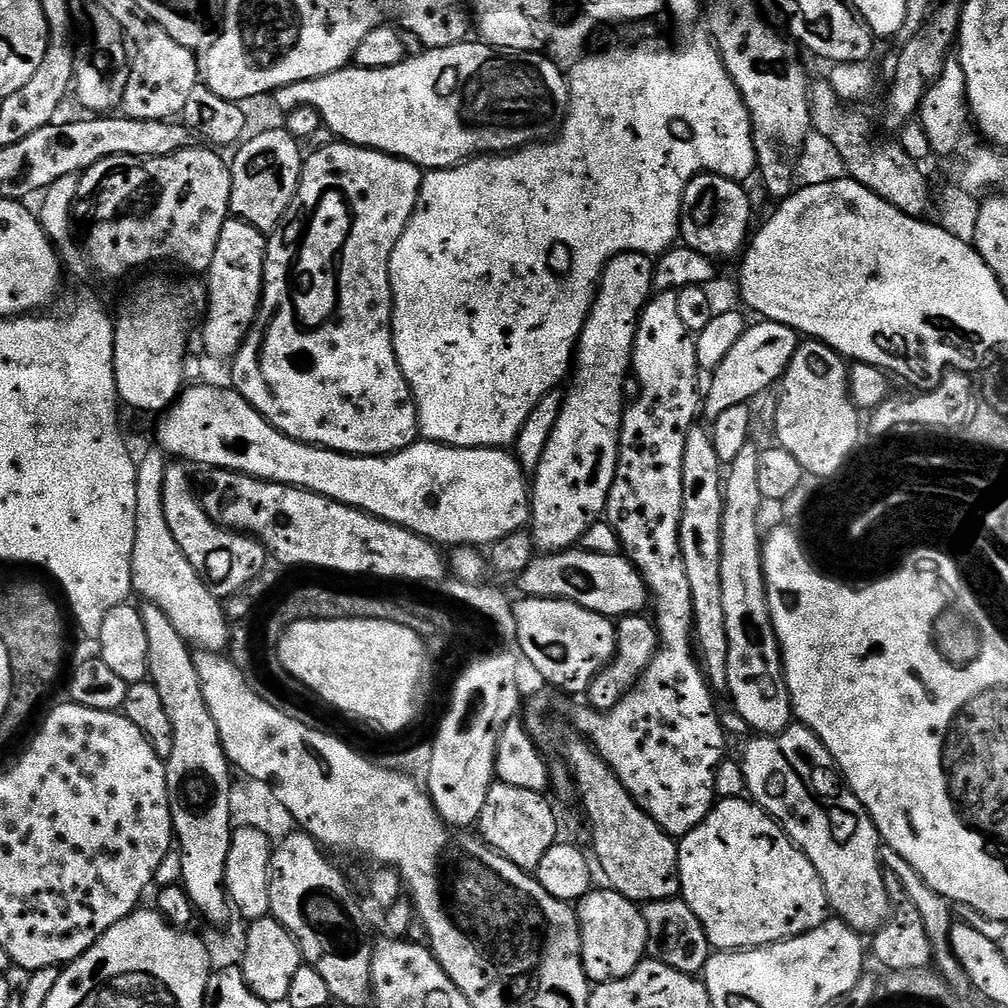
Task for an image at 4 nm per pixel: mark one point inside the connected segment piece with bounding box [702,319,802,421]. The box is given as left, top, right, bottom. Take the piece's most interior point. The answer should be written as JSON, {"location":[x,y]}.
{"location":[759,359]}

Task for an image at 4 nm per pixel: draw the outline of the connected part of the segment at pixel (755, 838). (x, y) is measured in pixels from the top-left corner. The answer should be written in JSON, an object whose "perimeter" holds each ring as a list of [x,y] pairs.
{"perimeter":[[[721,799],[716,807],[712,809],[710,815],[699,826],[694,830],[690,830],[690,834],[682,837],[678,847],[680,849],[680,890],[682,898],[688,903],[690,910],[694,910],[694,914],[702,922],[702,926],[706,930],[708,940],[712,943],[713,949],[721,952],[738,952],[750,948],[767,948],[770,944],[791,940],[792,937],[800,936],[803,932],[812,932],[818,926],[822,926],[825,920],[829,919],[828,895],[818,870],[814,870],[808,855],[796,847],[795,842],[784,833],[783,828],[759,804],[751,799]]]}

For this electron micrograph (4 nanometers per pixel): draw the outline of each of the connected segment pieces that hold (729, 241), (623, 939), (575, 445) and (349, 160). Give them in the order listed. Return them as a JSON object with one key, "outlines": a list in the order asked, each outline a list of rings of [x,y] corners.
{"outlines":[[[[696,176],[684,192],[684,215],[680,218],[680,236],[687,247],[707,256],[732,256],[745,247],[750,236],[748,223],[752,219],[754,213],[750,208],[748,188],[743,183],[721,176]]],[[[593,890],[579,901],[578,915],[580,918],[580,933],[582,934],[582,962],[589,981],[605,984],[608,980],[621,980],[632,973],[645,959],[648,952],[648,927],[644,921],[641,905],[634,900],[628,900],[622,894],[611,890]]],[[[623,252],[604,267],[596,298],[574,356],[572,393],[564,397],[546,454],[530,480],[530,531],[537,549],[562,552],[579,545],[586,530],[605,515],[608,495],[620,461],[620,431],[624,425],[624,383],[632,372],[632,351],[640,314],[654,295],[653,257]]],[[[328,142],[324,148],[311,153],[305,159],[304,170],[300,173],[300,185],[294,194],[292,205],[288,207],[286,214],[280,219],[279,226],[268,236],[268,253],[264,263],[264,294],[260,301],[260,313],[256,315],[256,322],[252,325],[252,329],[248,331],[248,337],[244,339],[244,345],[240,347],[240,351],[236,353],[230,364],[233,380],[231,380],[231,383],[236,391],[240,392],[242,398],[246,398],[246,402],[250,402],[250,406],[254,406],[254,410],[262,413],[282,434],[286,434],[303,444],[315,444],[318,448],[329,448],[331,452],[344,452],[348,456],[391,456],[393,452],[400,452],[404,448],[409,448],[411,444],[417,443],[420,436],[420,416],[416,413],[416,399],[412,397],[410,386],[398,366],[398,358],[392,341],[392,287],[390,286],[390,270],[388,267],[390,266],[390,258],[394,254],[394,246],[398,246],[398,238],[402,238],[402,234],[416,209],[416,203],[420,197],[421,179],[422,170],[417,164],[412,164],[409,160],[400,160],[396,156],[388,156],[384,152],[376,151],[374,148],[360,148],[357,144],[347,142]]]]}

